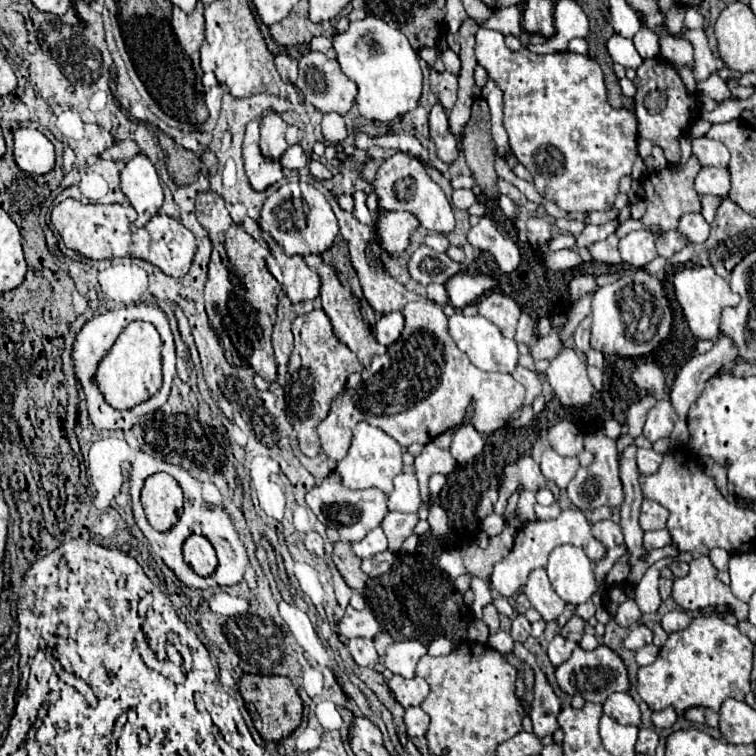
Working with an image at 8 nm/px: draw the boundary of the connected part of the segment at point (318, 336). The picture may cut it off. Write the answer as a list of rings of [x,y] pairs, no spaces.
[[[313,310],[309,314],[299,316],[293,322],[295,348],[289,358],[287,382],[285,382],[285,400],[287,400],[287,416],[291,426],[297,432],[299,448],[305,456],[317,456],[321,450],[317,426],[327,416],[333,398],[343,390],[349,374],[361,372],[363,366],[357,356],[335,338],[333,326],[323,310]]]

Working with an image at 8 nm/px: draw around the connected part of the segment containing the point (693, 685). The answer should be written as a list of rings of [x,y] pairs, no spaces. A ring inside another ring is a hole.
[[[699,616],[689,628],[669,634],[657,660],[639,670],[637,692],[651,710],[673,706],[679,716],[687,708],[705,706],[719,712],[723,700],[743,700],[749,694],[749,674],[753,664],[753,644],[719,616]]]

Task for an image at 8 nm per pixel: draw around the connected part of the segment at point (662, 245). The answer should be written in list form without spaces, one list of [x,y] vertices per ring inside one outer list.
[[[677,230],[665,232],[663,236],[657,238],[657,252],[659,256],[665,256],[665,258],[671,258],[675,252],[683,250],[685,246],[687,246],[687,238]]]

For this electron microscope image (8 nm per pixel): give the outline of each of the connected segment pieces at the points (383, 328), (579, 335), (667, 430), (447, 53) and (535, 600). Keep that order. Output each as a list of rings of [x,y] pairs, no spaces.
[[[389,312],[385,316],[381,316],[375,324],[375,336],[377,341],[383,346],[391,346],[403,332],[405,326],[405,318],[401,312]]]
[[[589,316],[575,328],[575,332],[573,332],[573,340],[575,340],[575,348],[579,350],[579,352],[589,352],[591,350],[591,346],[589,346],[589,336],[591,336],[591,320],[589,320]]]
[[[659,400],[647,414],[647,422],[643,428],[643,436],[649,442],[657,442],[661,438],[667,438],[673,432],[673,426],[677,422],[677,412],[667,400]]]
[[[447,48],[447,50],[443,50],[441,58],[443,58],[443,64],[445,64],[445,70],[457,76],[459,70],[461,70],[461,60],[459,60],[459,56],[457,56],[453,50]]]
[[[537,568],[529,574],[529,580],[527,580],[523,592],[527,594],[531,606],[543,616],[545,622],[555,620],[565,608],[565,602],[553,590],[545,568]]]

